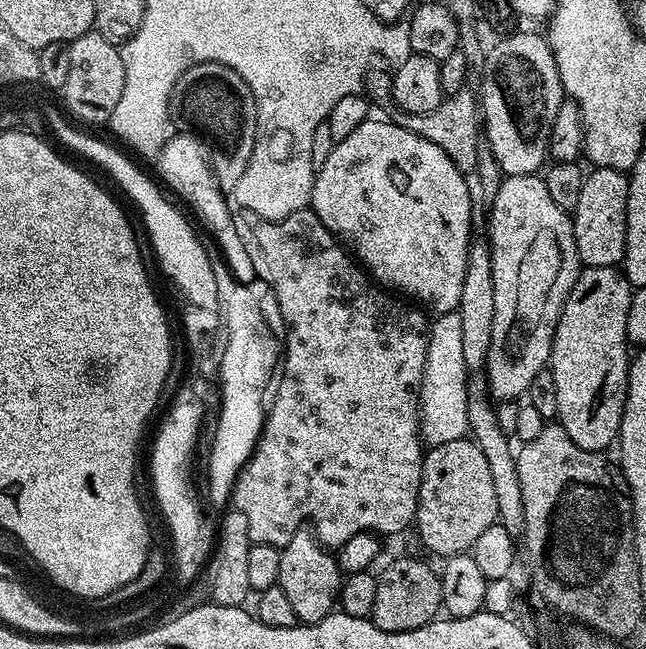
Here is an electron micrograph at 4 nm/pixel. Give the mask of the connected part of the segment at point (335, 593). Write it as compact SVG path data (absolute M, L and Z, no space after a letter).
M301 530L280 549L282 562L278 565L279 588L291 603L301 625L317 624L331 616L338 604L342 573L335 555L325 548L311 531Z

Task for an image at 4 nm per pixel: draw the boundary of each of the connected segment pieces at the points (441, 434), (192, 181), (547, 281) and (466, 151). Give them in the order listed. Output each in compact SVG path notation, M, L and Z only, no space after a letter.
M459 311L441 312L431 321L428 329L426 366L420 387L420 434L425 445L463 440L469 435L468 415L466 414L469 375L466 358L462 358L462 318Z
M178 132L164 144L156 163L161 183L188 203L191 210L203 220L215 242L220 246L221 257L227 262L228 271L233 278L242 284L254 282L256 280L254 262L251 261L250 254L247 253L246 246L242 245L242 238L235 229L233 209L230 204L228 208L222 196L221 185L216 179L203 139L190 132Z
M539 175L504 176L490 209L486 240L491 247L493 262L494 330L490 333L486 375L489 393L497 401L512 402L527 393L532 379L545 371L551 361L556 327L566 298L580 277L582 265L576 253L572 217L552 201L546 182Z
M464 87L458 90L458 94L445 96L444 103L438 105L434 110L425 112L402 112L393 111L390 119L393 124L402 126L428 142L434 142L458 166L458 170L465 174L475 173L478 162L478 150L482 143L482 113L478 105L478 96L473 89Z

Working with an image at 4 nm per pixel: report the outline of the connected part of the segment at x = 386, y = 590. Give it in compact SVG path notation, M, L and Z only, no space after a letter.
M400 556L392 560L376 576L378 590L374 594L372 623L387 632L409 632L431 624L442 612L440 573L416 556Z

